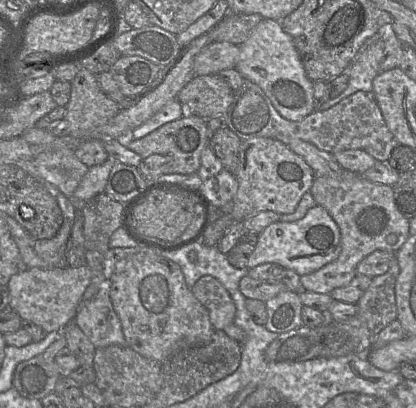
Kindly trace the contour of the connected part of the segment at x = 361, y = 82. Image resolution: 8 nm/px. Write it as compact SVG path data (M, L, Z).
M389 28L383 29L364 44L344 72L348 76L346 89L338 96L324 102L318 110L329 109L357 91L373 91L373 79L380 73L380 63L388 35Z

